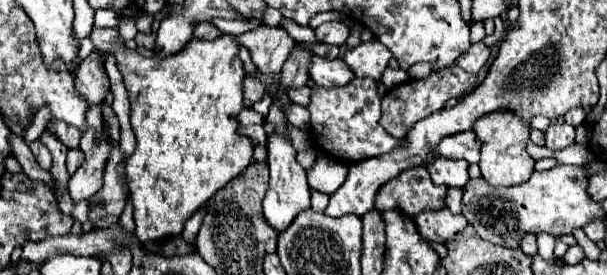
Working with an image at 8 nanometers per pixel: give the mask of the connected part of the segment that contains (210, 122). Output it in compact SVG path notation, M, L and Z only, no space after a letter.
M93 27L91 31L91 39L93 39L93 45L95 49L99 51L115 51L115 57L117 57L117 67L123 75L123 81L125 81L125 87L129 91L129 101L131 101L131 127L135 131L135 137L137 137L137 147L133 151L133 155L127 159L127 165L125 165L125 171L127 171L127 183L129 183L129 191L131 191L131 199L133 199L133 217L135 217L135 235L139 241L157 241L157 239L165 239L169 235L179 235L183 231L183 225L185 221L207 201L211 199L221 187L225 187L225 183L229 183L231 179L235 179L245 167L248 167L253 159L253 141L247 137L247 135L241 135L239 133L239 127L241 123L237 121L237 115L241 109L245 109L243 105L243 81L245 81L245 67L243 67L243 61L239 59L239 41L235 35L219 35L217 39L209 41L209 39L197 39L193 37L191 43L187 43L185 49L181 49L179 53L175 55L167 55L167 57L143 57L139 55L137 51L129 51L125 49L121 43L121 39L117 37L117 29L97 29Z

